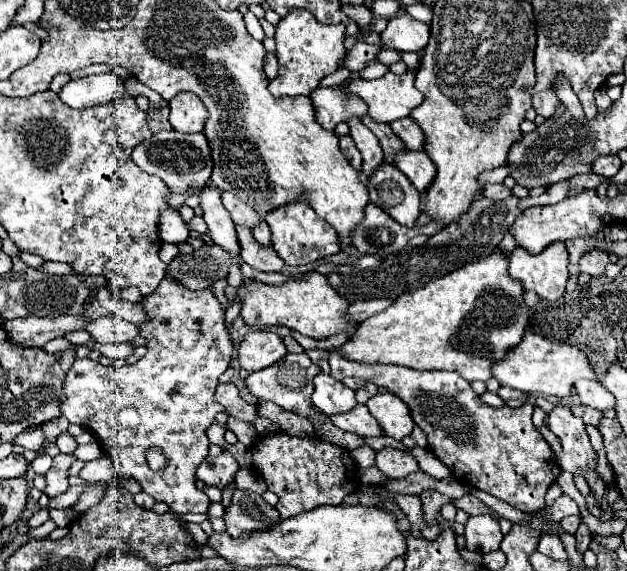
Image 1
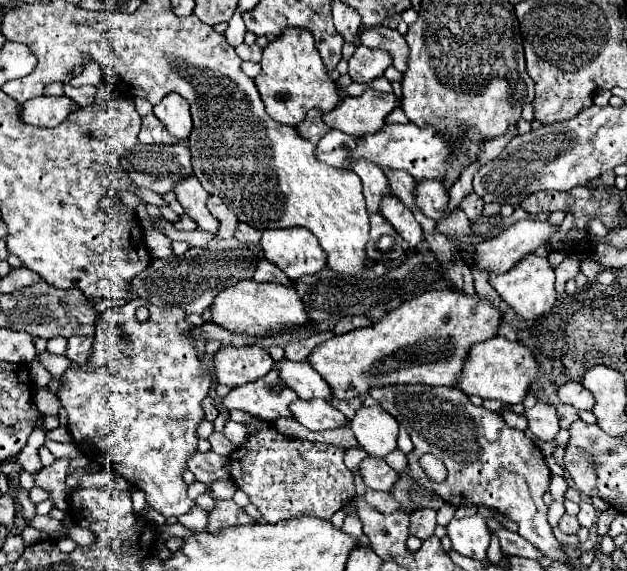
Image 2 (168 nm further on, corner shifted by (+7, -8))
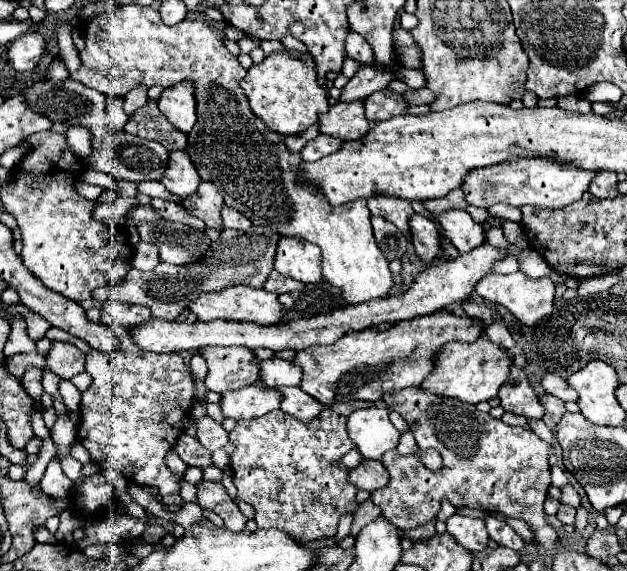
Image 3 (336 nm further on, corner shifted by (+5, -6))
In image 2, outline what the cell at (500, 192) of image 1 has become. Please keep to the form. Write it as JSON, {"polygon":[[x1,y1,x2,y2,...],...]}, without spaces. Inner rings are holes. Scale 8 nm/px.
{"polygon":[[472,191,472,193,468,193,468,195,464,197,464,201,460,203,460,207,462,207,462,211,466,213,466,217,468,217,470,221,476,221,478,215,482,213,482,209,484,209,484,199,482,199,482,197,476,197,476,193]]}

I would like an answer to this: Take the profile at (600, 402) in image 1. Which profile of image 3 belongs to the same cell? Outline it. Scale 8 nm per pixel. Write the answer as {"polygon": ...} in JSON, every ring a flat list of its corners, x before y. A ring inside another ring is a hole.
{"polygon":[[546,373,546,375,542,377,540,385,544,387,546,393,556,395,556,397,562,399,562,401,576,401,576,399,578,399,578,393,576,393,558,373]]}

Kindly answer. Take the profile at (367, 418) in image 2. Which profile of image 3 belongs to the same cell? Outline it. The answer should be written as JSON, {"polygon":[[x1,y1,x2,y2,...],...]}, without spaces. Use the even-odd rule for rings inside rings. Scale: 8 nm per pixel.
{"polygon":[[380,407,354,411,348,417,346,429,364,459,380,459,386,451,394,449,400,439,400,431,388,419,388,411]]}

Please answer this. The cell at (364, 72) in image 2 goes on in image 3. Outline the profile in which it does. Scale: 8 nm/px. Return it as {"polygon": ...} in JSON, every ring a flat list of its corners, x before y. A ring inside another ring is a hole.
{"polygon":[[374,65,372,67,360,67,358,73,342,89,340,101,346,101,346,103,364,101,372,93,386,89,390,81,392,81,392,77,388,71,378,71]]}

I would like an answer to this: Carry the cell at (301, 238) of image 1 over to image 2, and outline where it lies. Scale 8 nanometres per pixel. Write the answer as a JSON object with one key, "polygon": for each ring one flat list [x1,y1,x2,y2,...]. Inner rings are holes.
{"polygon":[[304,227,266,229,262,231,260,247,264,257,278,265,290,279,312,275,326,267,326,255,318,239]]}

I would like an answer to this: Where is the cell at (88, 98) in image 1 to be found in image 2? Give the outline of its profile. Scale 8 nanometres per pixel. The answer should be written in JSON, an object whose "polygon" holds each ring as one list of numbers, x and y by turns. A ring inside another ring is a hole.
{"polygon":[[42,95,22,103,22,117,24,121,38,127,56,127,70,115,74,105,76,105,74,99,70,99,68,95,60,97]]}

